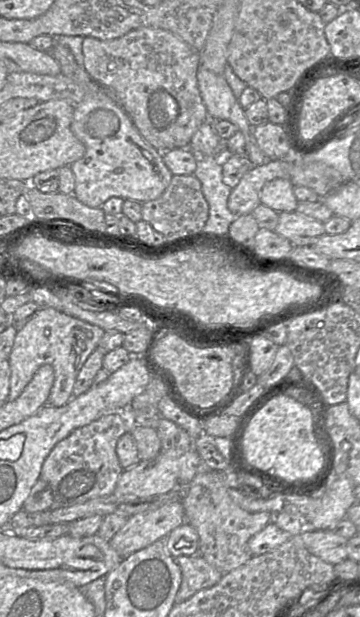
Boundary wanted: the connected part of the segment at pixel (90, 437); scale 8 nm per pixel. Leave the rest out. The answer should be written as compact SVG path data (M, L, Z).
M111 414L77 428L58 442L45 459L40 479L46 481L53 493L50 510L83 503L114 493L123 468L117 456L119 438L131 432L131 420L125 414Z

